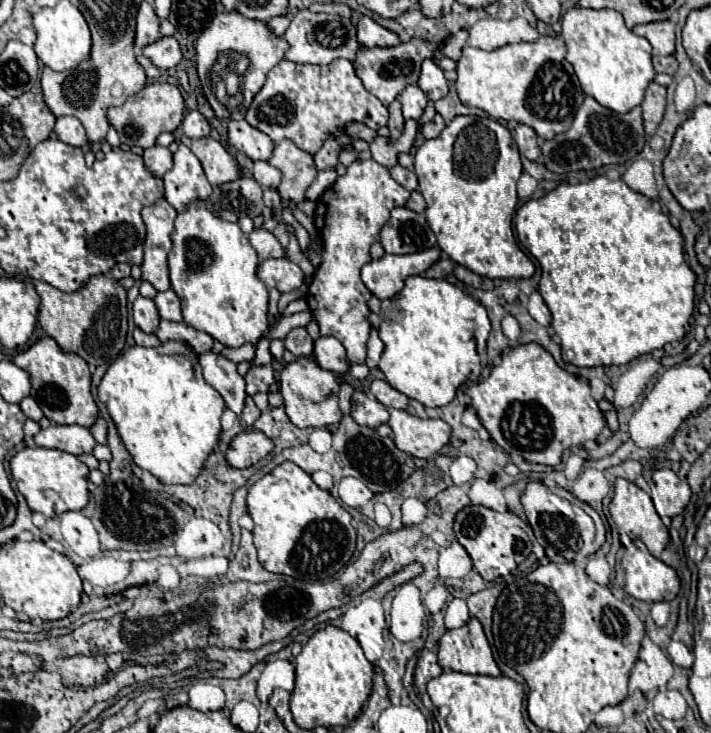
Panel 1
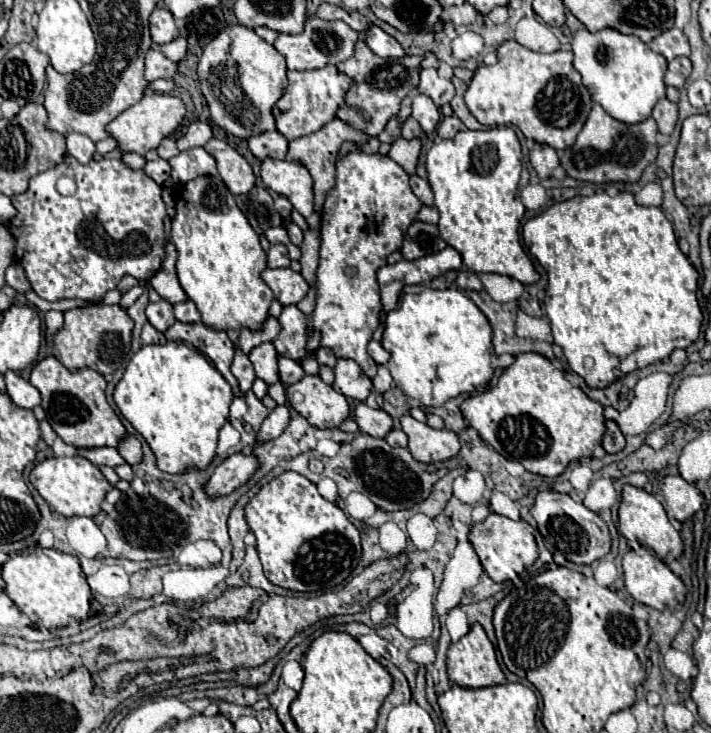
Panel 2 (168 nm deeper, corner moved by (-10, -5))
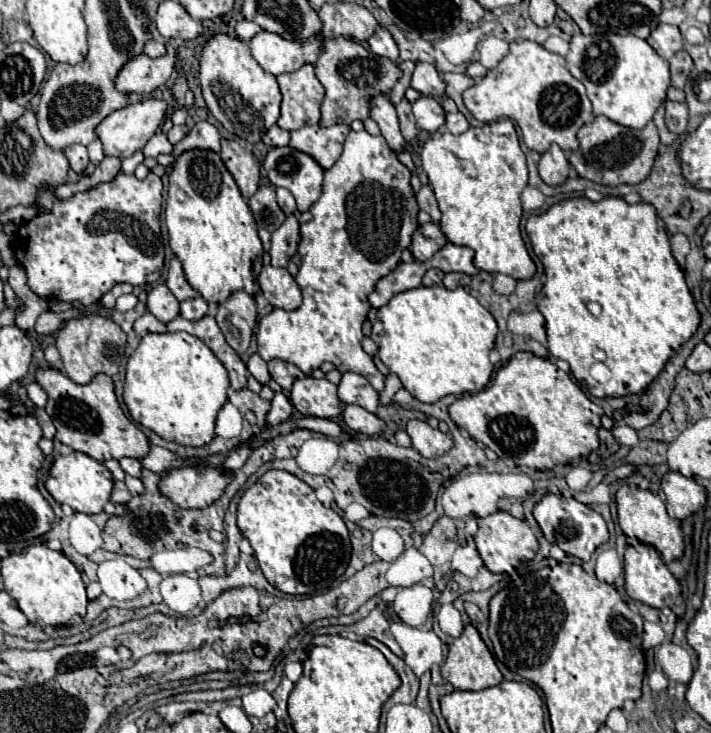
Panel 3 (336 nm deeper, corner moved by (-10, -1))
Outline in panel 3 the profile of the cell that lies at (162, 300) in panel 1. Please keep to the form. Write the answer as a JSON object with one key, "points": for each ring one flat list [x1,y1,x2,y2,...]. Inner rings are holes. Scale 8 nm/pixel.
{"points":[[202,296,180,302,180,316,186,320,200,320,206,314,208,314,208,304]]}

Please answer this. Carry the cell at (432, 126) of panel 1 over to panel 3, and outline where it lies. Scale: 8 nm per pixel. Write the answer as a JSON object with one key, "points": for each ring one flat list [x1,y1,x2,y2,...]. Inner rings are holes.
{"points":[[454,112,454,114,446,114,446,128,448,132,452,134,462,134,468,130,468,120,460,114,460,112]]}

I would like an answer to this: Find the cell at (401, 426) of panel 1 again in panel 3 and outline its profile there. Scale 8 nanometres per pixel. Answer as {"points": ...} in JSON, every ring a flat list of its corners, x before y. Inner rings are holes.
{"points":[[410,420,406,424,406,432,412,438,412,448,416,448,426,458,438,458,454,448,450,434,444,434,422,420]]}

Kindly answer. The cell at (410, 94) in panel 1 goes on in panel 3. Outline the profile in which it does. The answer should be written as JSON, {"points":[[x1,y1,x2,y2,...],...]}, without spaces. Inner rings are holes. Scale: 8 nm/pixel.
{"points":[[422,96,412,104,414,116,416,116,416,124,420,130,426,132,436,132,438,128,444,126,444,110,440,106,438,100,434,100,432,96]]}

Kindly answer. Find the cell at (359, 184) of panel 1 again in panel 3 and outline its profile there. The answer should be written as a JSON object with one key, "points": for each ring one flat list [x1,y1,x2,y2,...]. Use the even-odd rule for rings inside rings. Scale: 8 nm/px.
{"points":[[352,130,344,142,342,156,332,168,324,172,322,194,310,208,310,212,314,218,306,224,300,224,298,244,302,264,296,282,302,288,302,306,290,312,274,310,260,320,256,334,258,354,266,362,274,358,290,362,298,366,304,374,320,368,322,362,332,362,340,372,362,374,376,392,382,392,384,376,374,366,372,356,366,354,360,346,364,338,362,324,366,322,366,314,372,308,368,302,368,294,374,290,374,284,382,276,396,268,400,252,410,246,412,232,418,226,418,202,410,186,410,170,396,158,396,154,390,150,382,136,370,136,366,130]]}

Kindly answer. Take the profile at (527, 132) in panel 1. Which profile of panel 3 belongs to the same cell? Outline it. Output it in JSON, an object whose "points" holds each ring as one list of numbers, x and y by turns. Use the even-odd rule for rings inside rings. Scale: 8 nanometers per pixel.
{"points":[[552,144,540,156,538,174,550,186,558,186,558,184,562,184,566,180,566,176,568,176,568,160,566,160,566,154,562,152,562,148,558,144]]}

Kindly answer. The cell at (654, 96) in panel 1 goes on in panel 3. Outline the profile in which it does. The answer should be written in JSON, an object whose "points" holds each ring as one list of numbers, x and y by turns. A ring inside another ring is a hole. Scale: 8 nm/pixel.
{"points":[[666,102,666,126,674,134,682,134,688,122,688,108,680,102]]}

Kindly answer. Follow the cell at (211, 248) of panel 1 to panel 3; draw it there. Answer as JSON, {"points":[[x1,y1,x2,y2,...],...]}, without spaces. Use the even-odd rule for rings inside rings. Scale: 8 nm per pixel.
{"points":[[184,152,172,166,166,200,170,248,182,262,188,284,206,300,224,304,234,292,260,294,256,274,262,270,262,242,254,216,232,174,214,152]]}

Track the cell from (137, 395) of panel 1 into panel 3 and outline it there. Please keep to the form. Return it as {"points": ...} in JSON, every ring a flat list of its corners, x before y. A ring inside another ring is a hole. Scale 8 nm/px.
{"points":[[164,332,164,334,142,336,136,352,128,360,122,396,124,396,124,402,126,402,134,422,142,424,144,428,150,428,166,442,200,448,200,446,212,442,212,438,214,438,216,416,218,416,220,408,228,402,228,398,226,398,228,386,230,386,230,382,228,382,226,368,200,338,196,338,188,332,174,332,174,334]]}

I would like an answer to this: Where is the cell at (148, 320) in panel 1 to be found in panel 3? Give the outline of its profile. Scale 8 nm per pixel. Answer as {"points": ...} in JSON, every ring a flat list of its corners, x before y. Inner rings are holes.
{"points":[[166,284,156,286,150,294,148,294,148,310,164,324,168,324,170,320,174,320,178,316,178,300,174,298,174,294,168,290]]}

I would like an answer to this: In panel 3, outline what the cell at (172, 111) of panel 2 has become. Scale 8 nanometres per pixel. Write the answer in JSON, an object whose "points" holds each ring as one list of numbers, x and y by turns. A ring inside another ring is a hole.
{"points":[[144,98,136,104,128,104,124,108,116,110,116,112,112,112,110,116,106,116,96,128,96,134,98,134,98,138,102,140,102,146,104,146,104,154,128,158,136,150,142,150,146,146,146,142,156,134,158,126,166,120,168,110,170,110,170,106,164,100]]}

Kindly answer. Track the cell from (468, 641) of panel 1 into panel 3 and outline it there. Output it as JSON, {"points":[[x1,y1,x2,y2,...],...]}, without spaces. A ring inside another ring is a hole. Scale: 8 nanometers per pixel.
{"points":[[472,624,450,644,448,658,442,666,442,678,456,690,484,690,504,680,488,646]]}

